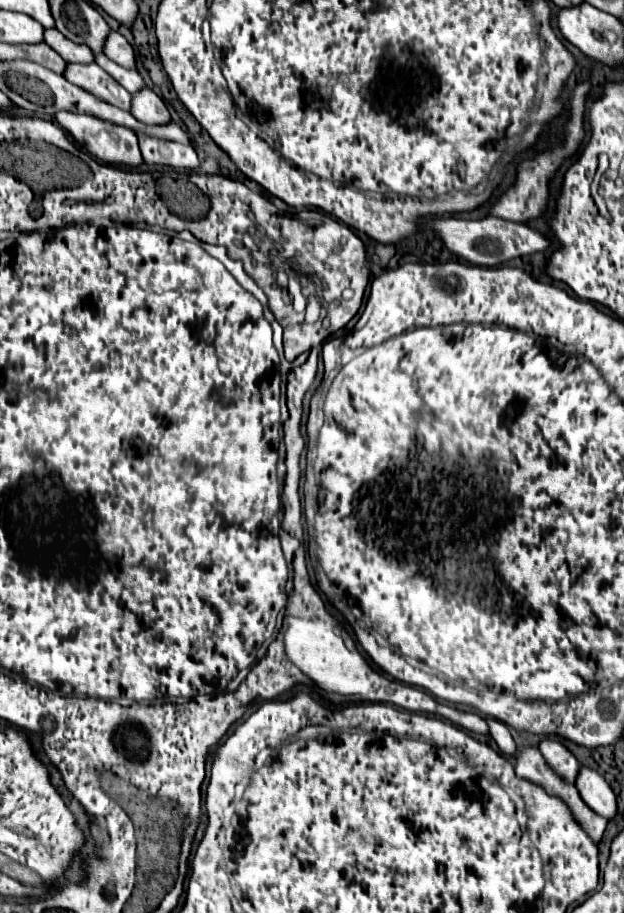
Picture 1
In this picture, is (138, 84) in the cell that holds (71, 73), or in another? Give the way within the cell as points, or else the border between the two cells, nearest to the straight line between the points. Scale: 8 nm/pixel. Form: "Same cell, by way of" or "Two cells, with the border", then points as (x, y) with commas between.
Two cells, with the border (94, 61), (107, 74), (110, 74), (110, 77), (113, 77), (114, 81), (118, 82), (118, 85), (121, 85), (132, 95)

